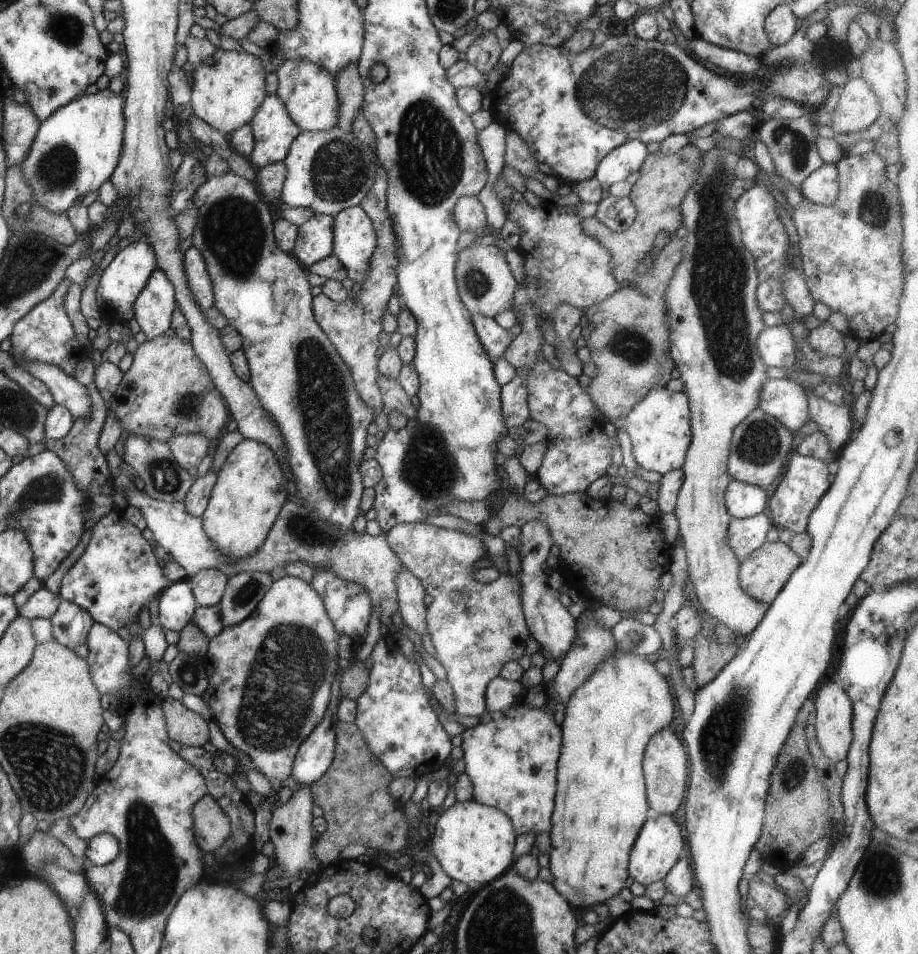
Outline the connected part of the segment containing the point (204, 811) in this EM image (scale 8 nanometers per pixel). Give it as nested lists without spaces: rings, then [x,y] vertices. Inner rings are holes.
[[[210,794],[204,795],[193,808],[194,830],[199,849],[213,853],[220,848],[231,831],[231,820]]]

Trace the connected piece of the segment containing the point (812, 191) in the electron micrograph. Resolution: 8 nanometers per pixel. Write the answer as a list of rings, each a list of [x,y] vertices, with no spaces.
[[[823,163],[820,168],[811,172],[800,184],[804,198],[817,205],[829,205],[836,200],[839,193],[837,166],[834,163]]]

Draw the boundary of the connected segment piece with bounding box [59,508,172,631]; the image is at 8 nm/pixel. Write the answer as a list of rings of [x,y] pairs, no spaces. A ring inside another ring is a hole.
[[[123,510],[110,511],[92,528],[92,537],[87,548],[76,563],[64,574],[61,581],[59,595],[62,599],[73,602],[87,610],[96,623],[103,624],[113,631],[128,627],[138,622],[138,615],[143,606],[148,606],[154,598],[172,582],[166,579],[164,569],[154,555],[154,548],[149,540],[144,539],[142,531],[128,522]]]

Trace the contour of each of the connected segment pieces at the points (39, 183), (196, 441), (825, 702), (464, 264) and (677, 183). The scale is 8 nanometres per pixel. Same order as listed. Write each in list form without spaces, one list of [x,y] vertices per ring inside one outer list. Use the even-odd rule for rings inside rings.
[[[110,89],[99,90],[96,94],[84,93],[60,106],[41,122],[30,152],[22,162],[23,173],[31,183],[38,206],[53,213],[63,213],[73,204],[80,203],[87,194],[99,189],[112,176],[122,154],[126,126],[122,97],[122,94],[115,94]]]
[[[201,432],[174,435],[169,438],[168,444],[176,462],[192,473],[208,454],[208,448],[210,448],[209,438]]]
[[[834,678],[820,686],[816,698],[815,729],[822,752],[835,764],[847,758],[853,741],[854,707],[843,686]]]
[[[478,240],[460,249],[455,268],[455,279],[460,298],[472,314],[494,318],[504,310],[513,308],[513,296],[518,282],[510,271],[506,254],[502,254],[491,240]]]
[[[688,143],[674,155],[667,156],[660,151],[648,153],[648,156],[643,160],[643,165],[639,168],[641,175],[632,185],[632,192],[629,196],[637,208],[637,217],[628,230],[613,231],[603,225],[596,217],[587,217],[581,222],[583,231],[604,245],[609,254],[612,255],[612,262],[615,266],[613,273],[619,283],[619,287],[611,295],[608,295],[608,298],[585,309],[585,315],[589,322],[596,326],[591,332],[586,346],[591,352],[591,361],[598,368],[598,374],[592,379],[588,392],[604,421],[613,423],[621,419],[653,388],[664,388],[674,376],[676,366],[669,349],[670,329],[667,308],[664,304],[665,292],[674,274],[674,269],[680,264],[683,257],[685,238],[678,238],[675,234],[676,230],[683,226],[680,205],[696,178],[697,168],[703,154],[704,152],[692,143]],[[660,232],[666,232],[670,236],[670,242],[656,256],[652,268],[643,275],[638,274],[635,270],[638,261],[651,253],[656,234],[660,234]]]

